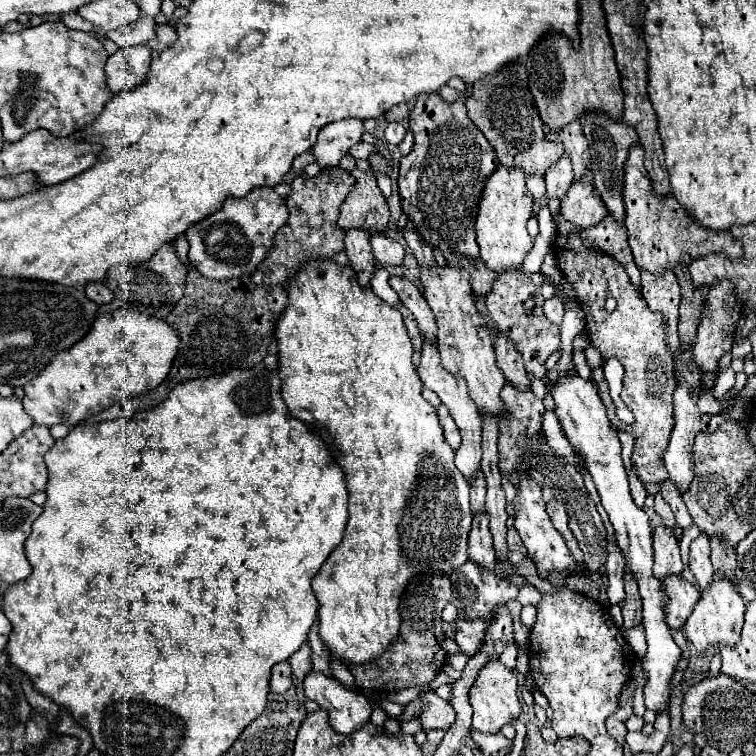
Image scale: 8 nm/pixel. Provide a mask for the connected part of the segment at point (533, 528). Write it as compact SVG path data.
M523 475L521 481L519 481L519 493L517 493L517 513L515 513L515 529L519 533L519 537L523 539L523 545L527 547L527 555L535 561L537 565L537 571L543 579L547 579L547 575L551 571L565 571L565 569L571 569L579 563L575 563L575 559L571 557L563 537L555 531L555 527L551 525L549 521L549 515L545 511L545 501L541 497L541 485L529 477L529 475Z

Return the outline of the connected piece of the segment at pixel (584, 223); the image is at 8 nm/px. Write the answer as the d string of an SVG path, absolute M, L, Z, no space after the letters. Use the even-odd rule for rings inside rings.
M587 169L583 179L573 181L571 189L561 199L561 213L567 221L583 229L597 225L607 215L607 207L593 187L591 169Z

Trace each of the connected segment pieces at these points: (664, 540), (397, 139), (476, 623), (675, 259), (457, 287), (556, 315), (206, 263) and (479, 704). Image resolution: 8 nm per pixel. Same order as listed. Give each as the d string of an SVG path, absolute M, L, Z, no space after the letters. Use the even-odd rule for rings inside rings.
M669 527L653 529L653 575L663 579L669 573L681 573L683 563L679 555L677 537Z
M395 121L387 123L387 127L385 127L385 139L387 139L387 143L399 145L403 141L403 137L405 137L405 127L401 123L395 123Z
M457 615L457 619L455 619L455 641L457 641L459 649L463 653L467 653L469 657L479 651L479 647L483 643L483 631L485 631L483 619L465 619L465 617Z
M637 143L635 147L631 147L629 155L627 155L627 163L625 163L625 179L623 179L623 205L625 205L625 229L629 233L629 245L631 245L631 253L633 259L637 263L637 267L643 267L655 275L659 275L665 269L673 269L679 263L689 263L691 259L695 259L697 255L705 255L705 253L727 253L727 255L735 255L735 239L729 231L715 231L715 229L707 229L697 225L697 221L685 211L685 207L681 203L675 201L675 195L655 195L653 187L651 187L651 179L643 167L643 147Z
M423 267L421 269L423 295L435 313L437 323L437 349L441 353L441 363L447 371L465 377L469 395L477 403L479 411L501 415L503 401L499 397L505 377L497 367L493 339L487 327L487 319L475 305L475 293L471 287L471 275L461 267Z
M551 297L543 303L543 311L547 315L547 319L551 319L555 325L561 325L563 321L563 303L557 297Z
M259 187L243 199L229 197L225 207L207 219L199 221L185 233L189 241L189 261L207 279L225 281L241 275L251 275L257 265L267 257L271 241L281 225L287 221L285 201L271 189Z
M491 659L479 671L471 691L469 701L473 705L473 727L481 733L499 733L505 723L511 723L521 713L521 703L517 695L517 677L513 669L507 669L499 659Z

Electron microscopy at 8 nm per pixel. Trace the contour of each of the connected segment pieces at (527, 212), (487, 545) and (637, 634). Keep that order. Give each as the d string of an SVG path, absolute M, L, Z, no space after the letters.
M499 167L489 175L483 195L479 201L479 211L475 219L477 243L481 249L481 259L495 273L505 269L519 269L521 261L533 247L533 239L527 233L527 221L533 215L533 197L525 187L525 173L521 167Z
M479 511L479 515L473 517L473 525L469 531L469 557L471 561L479 563L481 567L493 571L495 567L495 549L493 539L489 531L489 519L485 511Z
M643 625L625 629L625 639L627 639L627 643L631 645L631 649L635 651L635 655L643 655L643 651L647 651L645 635L643 635Z

